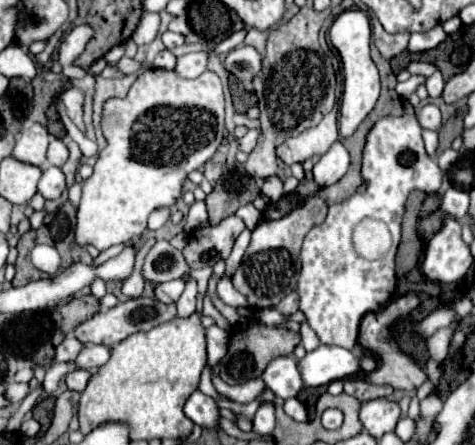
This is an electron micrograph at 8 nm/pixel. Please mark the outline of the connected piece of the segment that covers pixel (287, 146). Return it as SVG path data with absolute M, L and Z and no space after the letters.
M337 111L327 113L319 125L305 129L301 135L287 139L277 147L277 157L287 165L303 163L313 155L323 155L337 141Z

